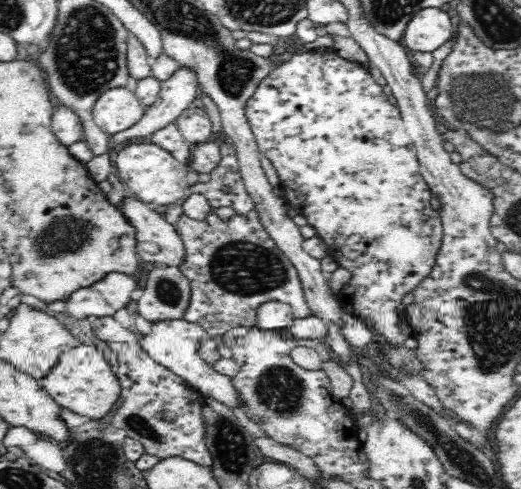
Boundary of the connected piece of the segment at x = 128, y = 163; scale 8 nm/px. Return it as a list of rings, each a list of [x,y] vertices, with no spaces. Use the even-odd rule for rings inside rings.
[[[152,142],[132,143],[120,148],[113,163],[127,192],[150,206],[172,204],[182,198],[188,188],[186,176],[189,165],[178,162],[171,152]]]

